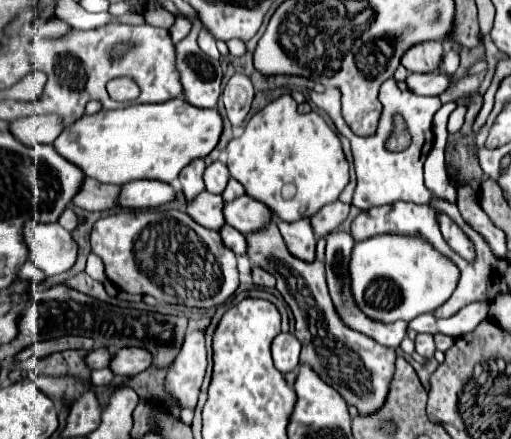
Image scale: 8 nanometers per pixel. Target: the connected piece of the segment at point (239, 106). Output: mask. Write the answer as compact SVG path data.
M233 74L227 82L221 100L227 110L227 118L233 126L241 124L253 102L253 84L245 74Z

